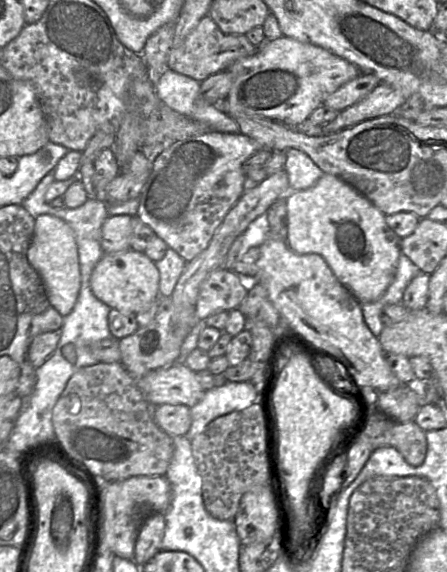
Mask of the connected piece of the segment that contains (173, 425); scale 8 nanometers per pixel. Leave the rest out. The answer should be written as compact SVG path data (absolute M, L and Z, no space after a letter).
M163 404L153 409L156 424L170 436L184 436L191 427L190 408L182 404Z

